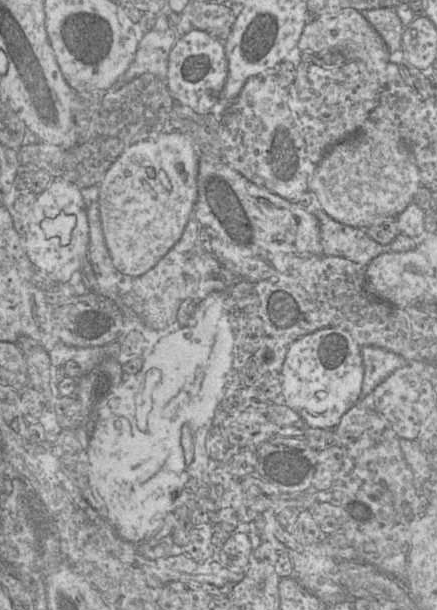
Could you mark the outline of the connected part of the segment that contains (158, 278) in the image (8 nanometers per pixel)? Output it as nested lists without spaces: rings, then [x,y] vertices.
[[[191,216],[180,239],[156,265],[132,278],[132,290],[141,300],[141,318],[152,329],[162,330],[174,323],[179,305],[185,299],[199,302],[214,291],[230,297],[247,297],[254,293],[254,282],[229,271],[212,253],[205,251],[198,229],[199,223]]]

